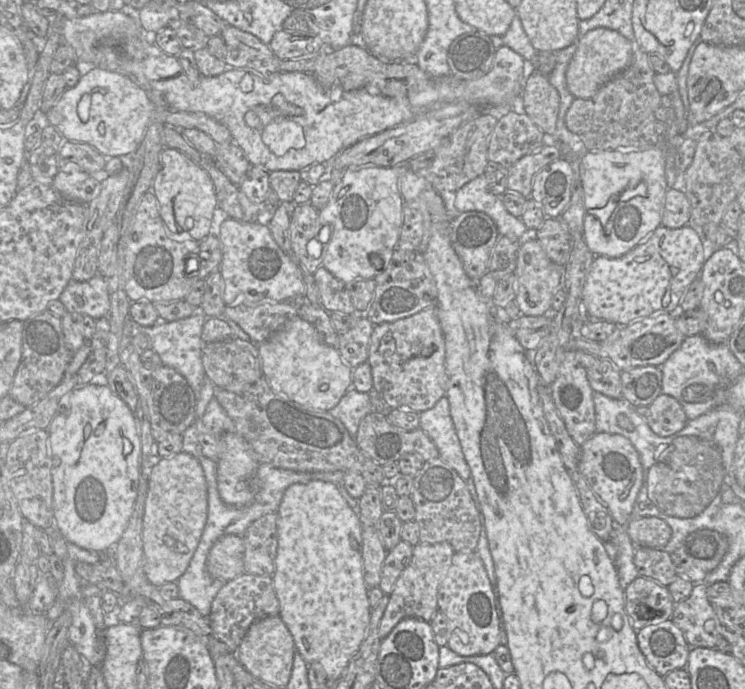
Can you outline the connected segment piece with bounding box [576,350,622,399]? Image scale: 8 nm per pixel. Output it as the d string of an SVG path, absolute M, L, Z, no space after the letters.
M577 350L577 360L585 368L591 388L610 398L622 398L621 371L609 359Z

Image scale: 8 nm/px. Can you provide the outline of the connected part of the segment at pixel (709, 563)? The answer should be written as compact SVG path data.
M702 529L689 534L670 557L677 575L696 584L719 565L728 547L724 534Z

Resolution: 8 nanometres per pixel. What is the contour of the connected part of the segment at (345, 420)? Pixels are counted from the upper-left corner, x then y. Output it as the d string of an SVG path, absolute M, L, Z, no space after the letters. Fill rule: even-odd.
M351 388L329 412L355 439L361 420L373 410L369 394Z

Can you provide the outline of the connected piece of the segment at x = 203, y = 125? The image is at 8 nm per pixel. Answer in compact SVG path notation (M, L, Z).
M91 63L75 64L81 74L78 83L74 87L67 88L55 105L48 112L42 114L49 124L57 128L64 140L88 143L106 158L122 156L136 151L143 139L148 124L154 120L165 126L171 126L177 129L196 128L209 135L216 144L230 143L233 141L228 128L205 113L157 109L149 100L147 93L127 76L92 65Z

